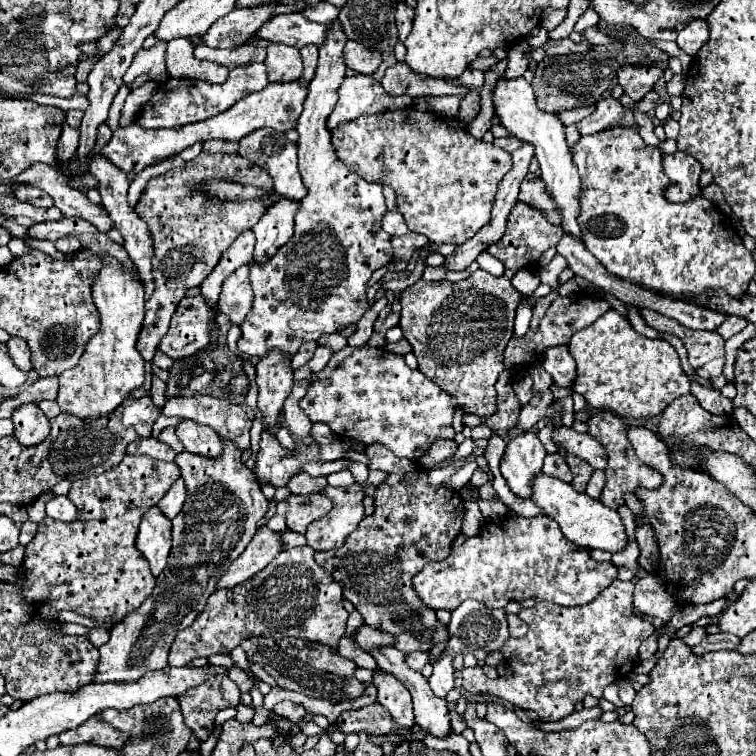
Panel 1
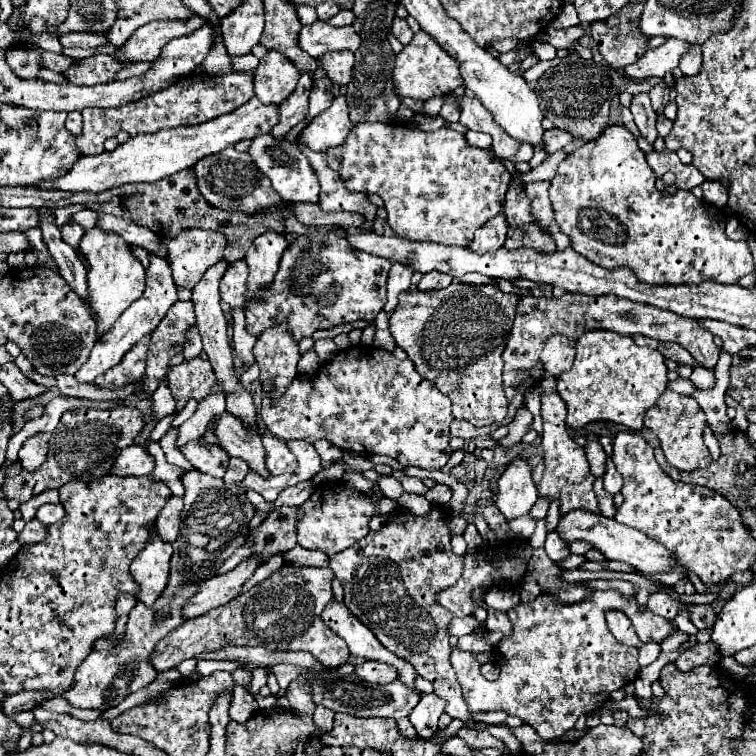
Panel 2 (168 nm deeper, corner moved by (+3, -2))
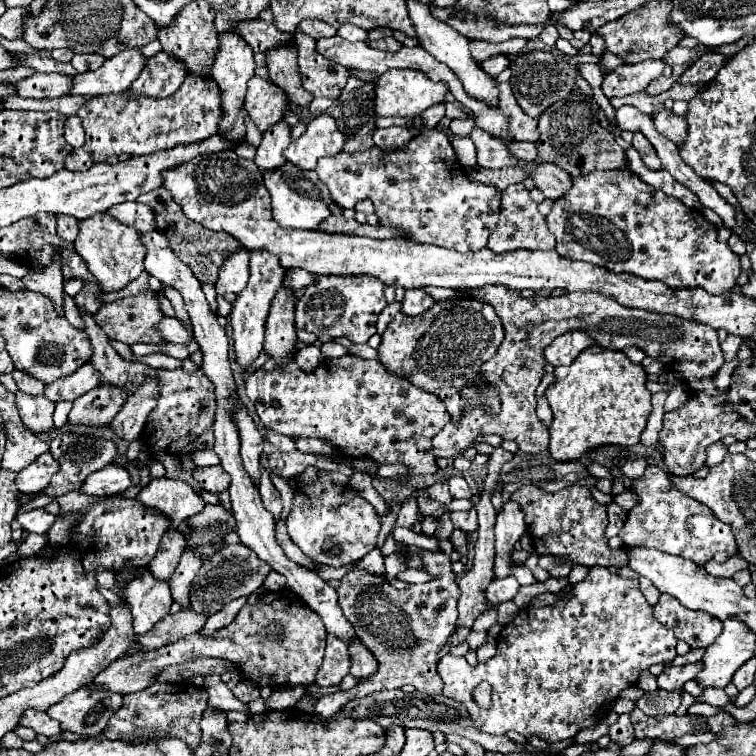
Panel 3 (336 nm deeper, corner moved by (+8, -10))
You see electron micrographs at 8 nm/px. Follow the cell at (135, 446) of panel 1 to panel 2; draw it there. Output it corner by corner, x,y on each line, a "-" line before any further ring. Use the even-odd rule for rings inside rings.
127,446
115,458
109,474
115,476
147,476
155,468
153,456
141,446

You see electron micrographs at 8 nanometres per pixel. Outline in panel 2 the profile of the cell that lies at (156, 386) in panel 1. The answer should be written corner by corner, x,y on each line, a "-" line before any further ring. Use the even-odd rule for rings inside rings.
150,442
147,449
155,459
155,470
151,472
151,478
157,480
157,482
167,484
173,496
183,496
185,492
183,492
181,476
185,474
185,470
181,470
181,468
177,468
177,466
171,466
171,464
165,460
165,454
163,454
159,443

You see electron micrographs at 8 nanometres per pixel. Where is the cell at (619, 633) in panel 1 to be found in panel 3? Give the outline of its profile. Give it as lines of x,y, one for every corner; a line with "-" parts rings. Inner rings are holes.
590,568
590,574
586,576
586,580
578,582
574,588
572,588
572,596
566,598
566,600
560,600
552,606
544,606
544,608
534,608
529,606
525,610
520,610
514,616
514,619
507,625
502,628
500,636
498,636
498,654
494,658
490,658
486,664
478,664
476,668
472,668
464,656
452,656
452,654
446,654
440,662
438,662
438,674
442,676
444,680
444,696
460,702
466,706
468,714
470,714
470,720
472,724
476,726
482,732
491,733
491,734
506,734
507,732
518,732
526,738
530,736
538,736
546,742
560,742
560,740
566,740
566,738
572,738
576,736
580,730
584,728
590,728
598,722
604,720
606,712
610,710
610,706
616,702
618,694
636,684
638,680
638,674
644,670
644,668
650,668
652,664
656,662
672,662
676,658
676,636
672,634
672,630
668,630
666,626
662,626
660,622
656,622
656,618
652,616
652,606
646,602
646,598
642,596
642,592
638,590
638,580
626,580
626,578
620,578
616,574
612,574
608,568
-
482,680
488,680
492,690
494,690
494,704
490,704
490,708
480,708
476,702
474,702
474,688
482,682

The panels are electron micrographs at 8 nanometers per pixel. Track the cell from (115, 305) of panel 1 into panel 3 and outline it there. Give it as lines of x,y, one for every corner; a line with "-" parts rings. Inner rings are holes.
106,212
94,214
92,218
86,218
80,222
80,232
78,232
78,238
74,240
74,248
88,264
88,270
92,272
92,276
96,278
104,294
124,290
144,270
144,264
142,264
144,246
140,242
140,232
120,224
118,220
110,218

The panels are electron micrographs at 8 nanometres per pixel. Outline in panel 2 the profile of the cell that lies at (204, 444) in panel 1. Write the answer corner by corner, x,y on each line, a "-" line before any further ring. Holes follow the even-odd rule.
199,440
187,442
181,448
183,456
203,474
209,474
213,478
223,478
229,462
229,454
221,446
207,446

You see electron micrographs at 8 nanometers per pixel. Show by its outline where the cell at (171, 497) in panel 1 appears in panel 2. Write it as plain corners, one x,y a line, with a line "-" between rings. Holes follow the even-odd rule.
171,496
157,518
157,534
161,536
163,542
175,542
177,540
179,526
181,526
181,502
183,502
183,498

